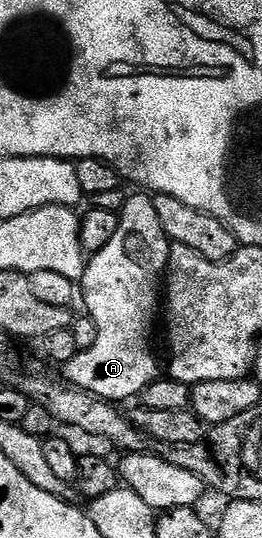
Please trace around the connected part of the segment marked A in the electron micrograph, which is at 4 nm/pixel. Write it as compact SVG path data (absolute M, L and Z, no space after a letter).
M146 194L138 195L142 196L127 195L118 213L116 234L112 234L104 250L89 257L88 315L96 322L96 343L78 351L76 358L64 366L69 383L111 402L123 402L129 396L141 397L144 389L160 376L158 360L150 345L150 327L154 324L154 311L160 308L160 285L172 242L164 234L164 226L160 226L153 199Z

